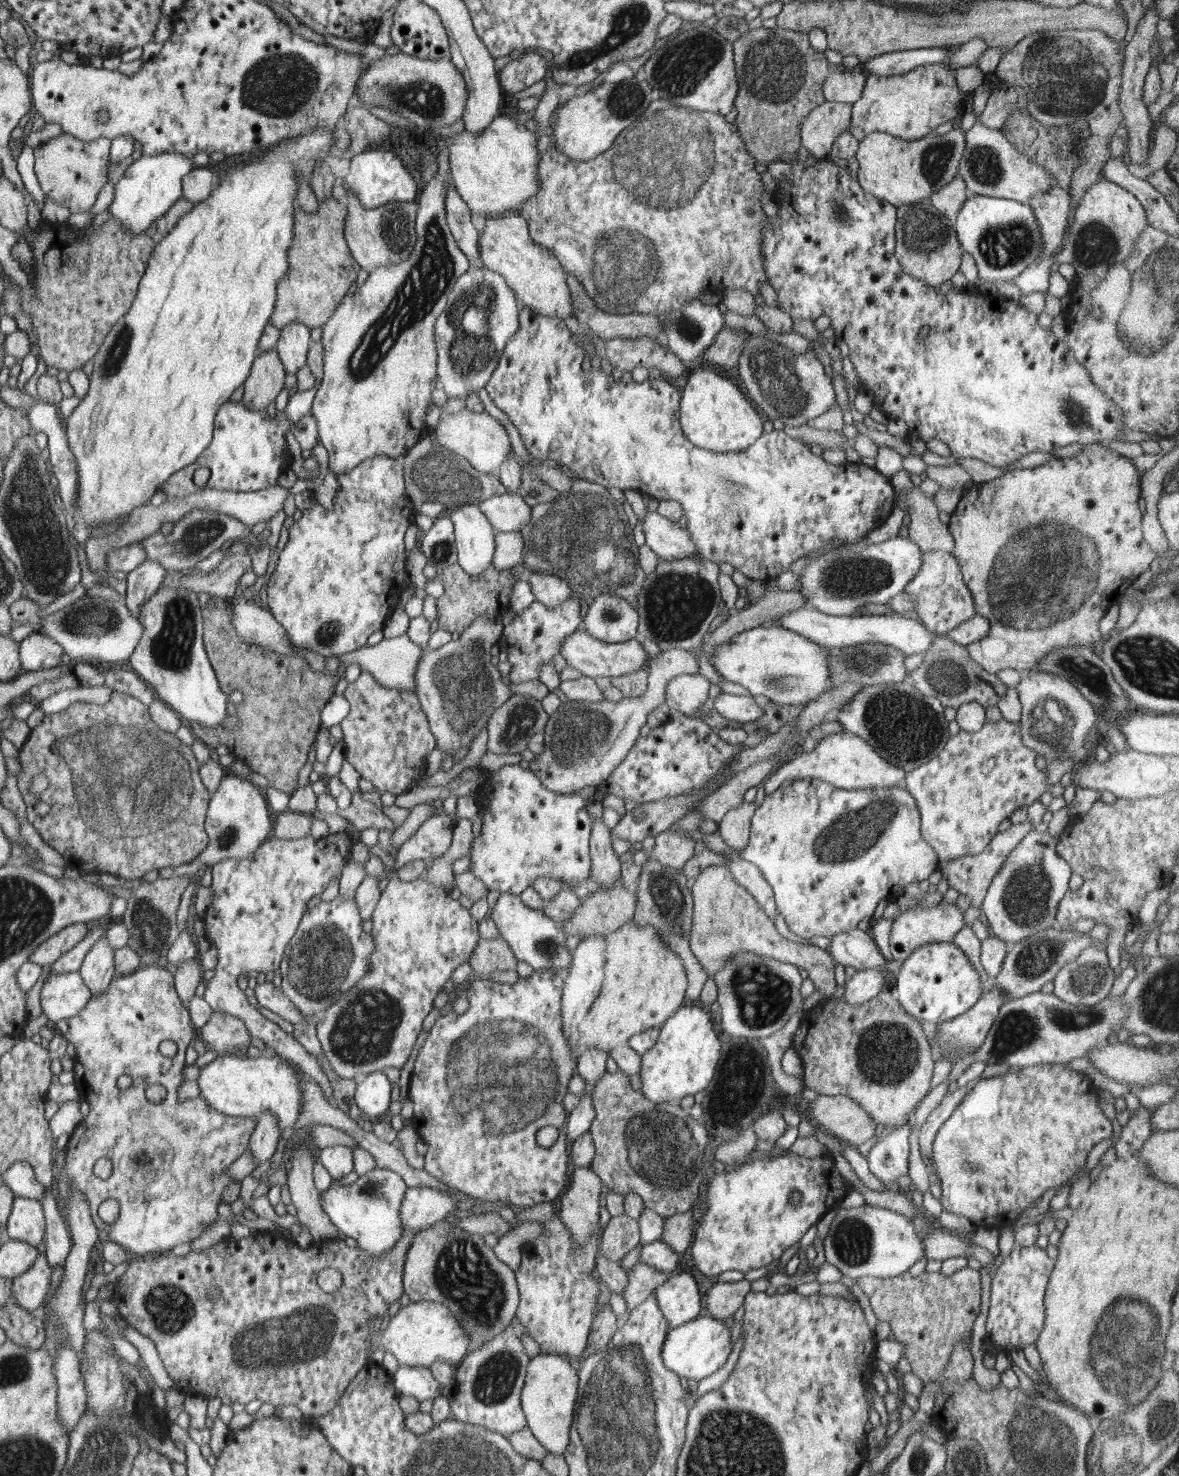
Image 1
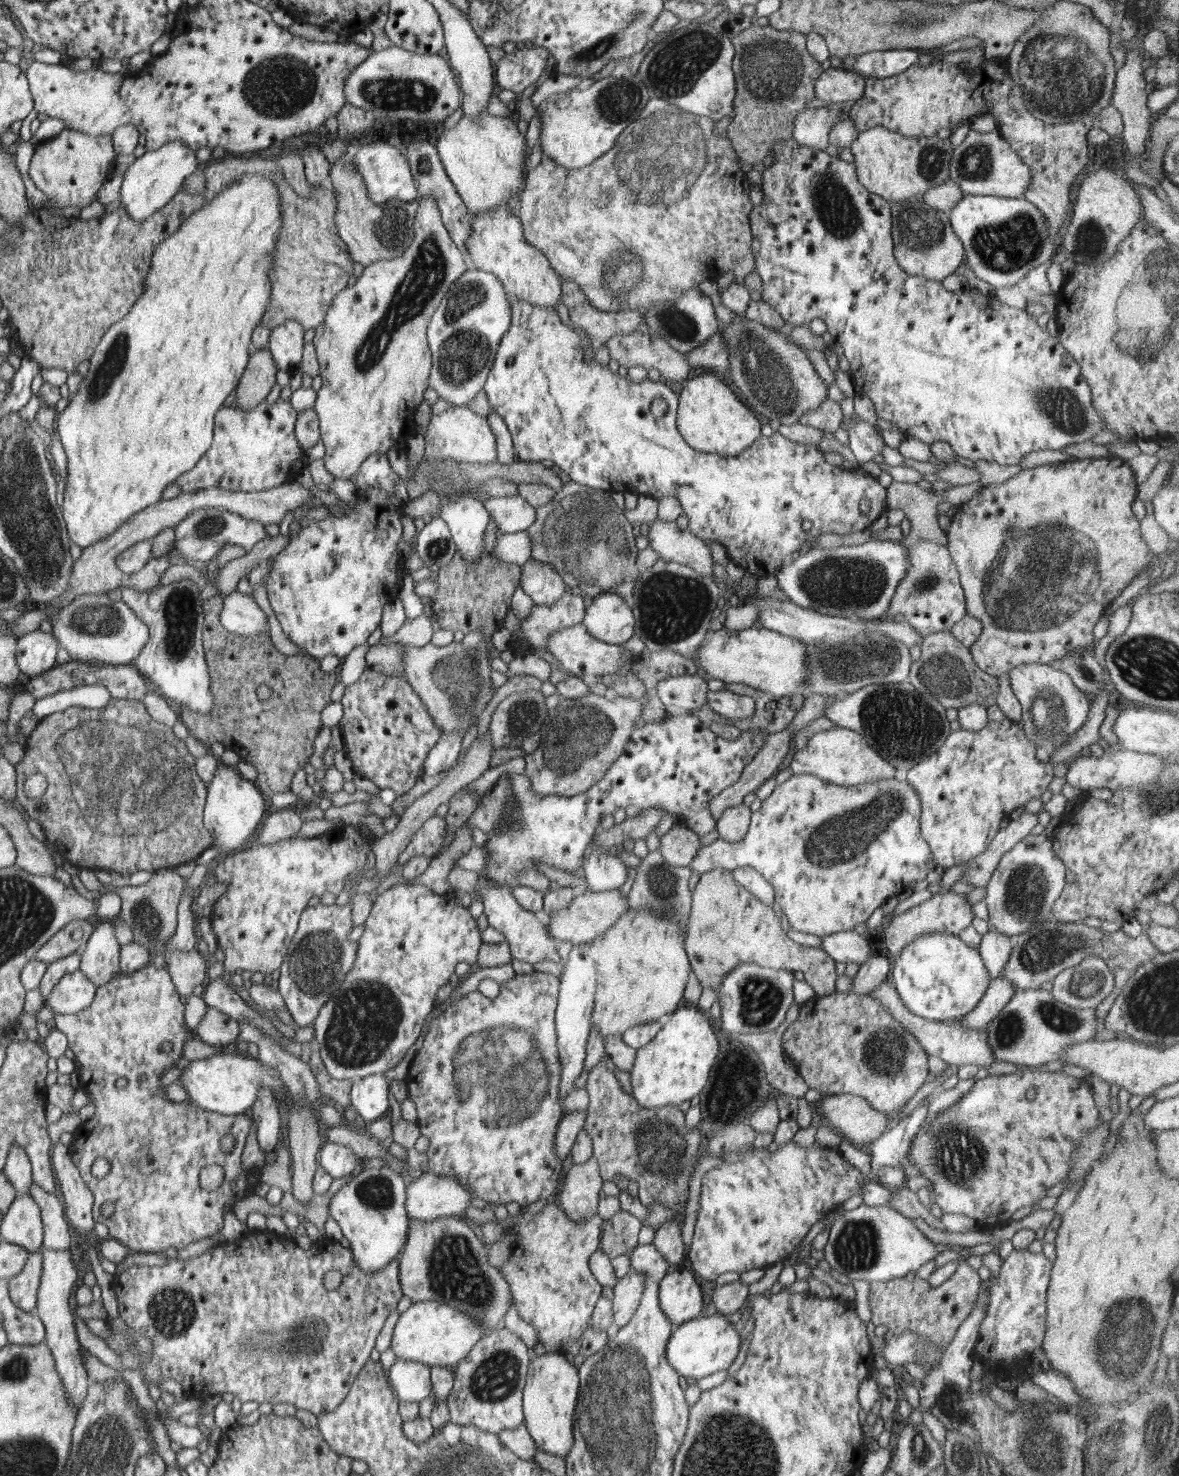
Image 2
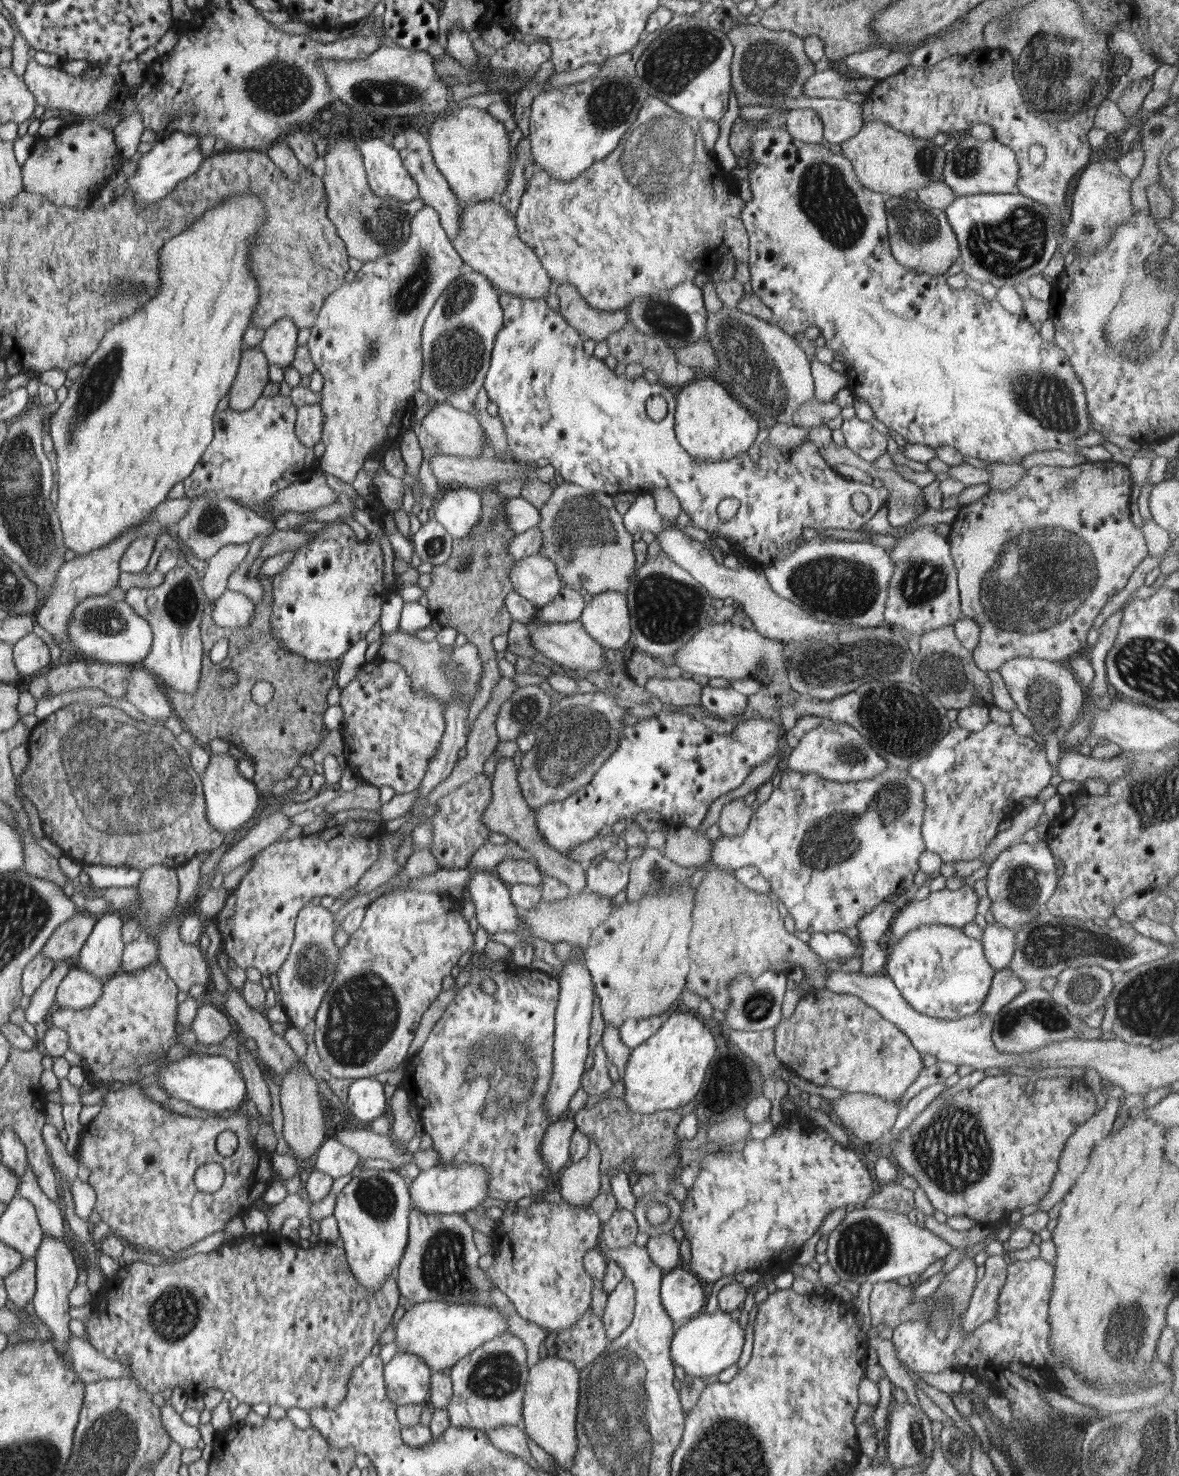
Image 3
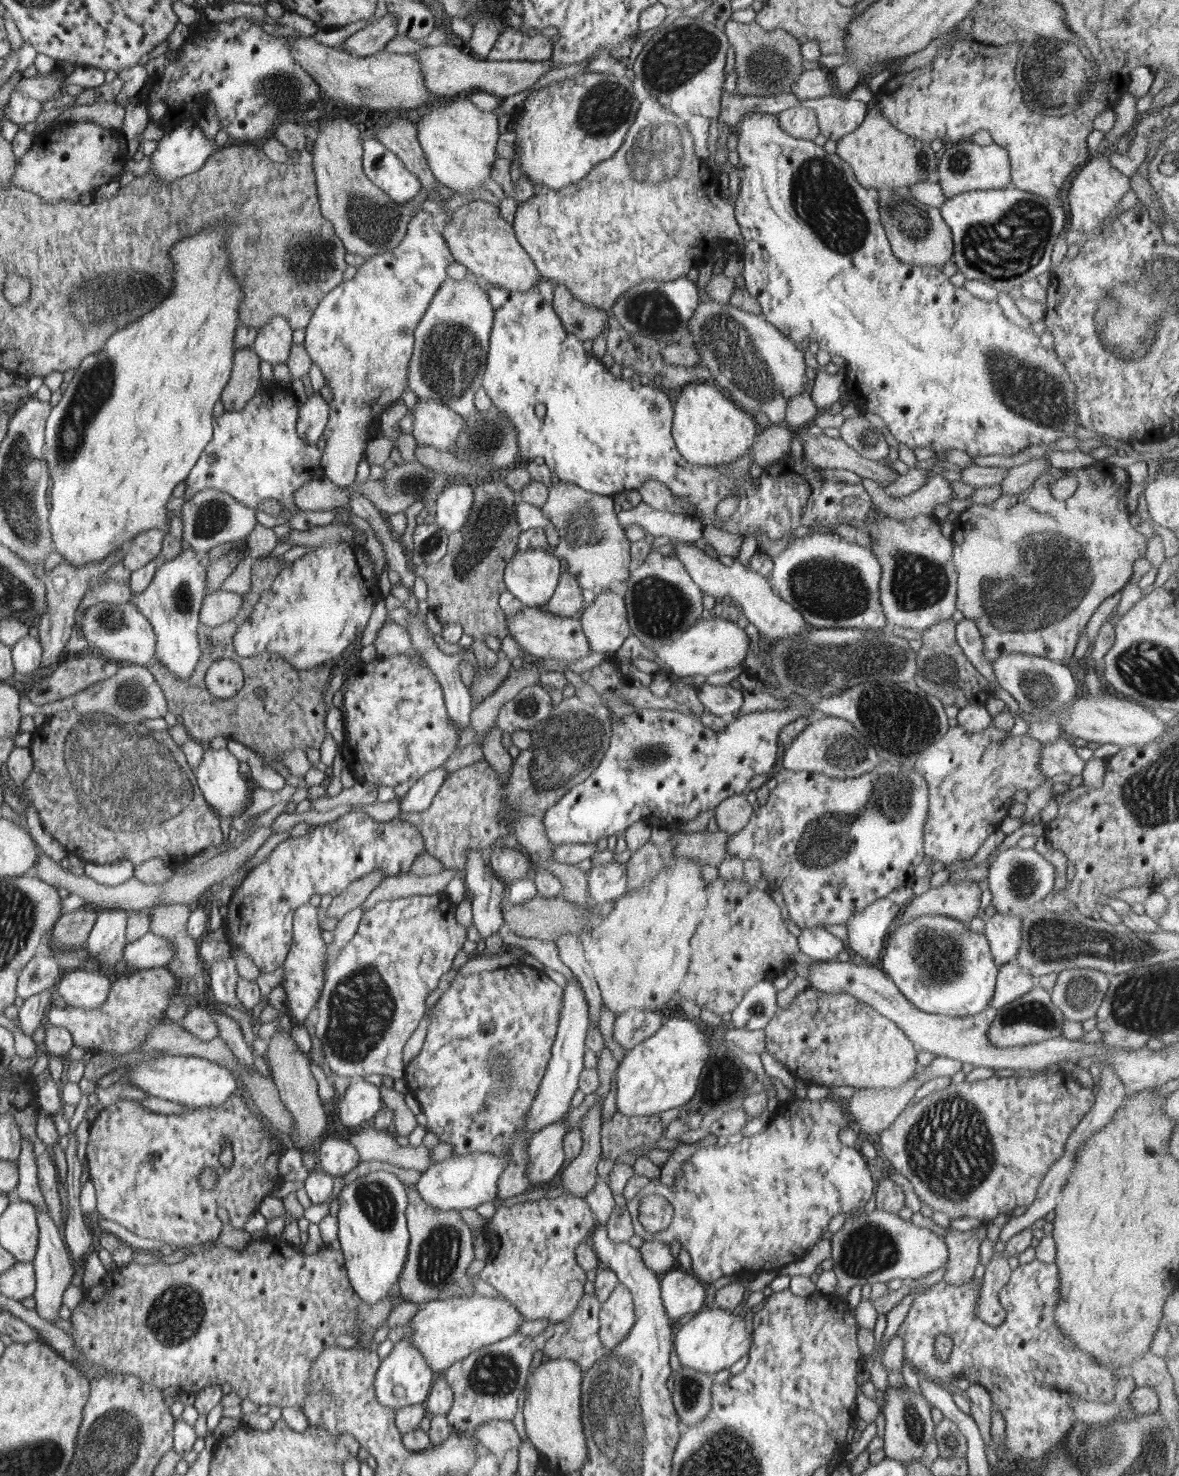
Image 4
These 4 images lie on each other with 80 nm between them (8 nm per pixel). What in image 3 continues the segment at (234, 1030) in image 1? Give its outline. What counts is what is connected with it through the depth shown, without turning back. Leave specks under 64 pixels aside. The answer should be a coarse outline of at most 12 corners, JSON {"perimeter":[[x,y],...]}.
{"perimeter":[[212,1005],[200,1007],[188,1028],[198,1042],[221,1044],[235,1022]]}

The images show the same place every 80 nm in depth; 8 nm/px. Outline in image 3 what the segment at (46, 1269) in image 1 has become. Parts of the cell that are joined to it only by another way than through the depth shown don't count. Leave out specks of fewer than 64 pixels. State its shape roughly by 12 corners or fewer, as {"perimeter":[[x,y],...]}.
{"perimeter":[[26,1259],[4,1278],[14,1308],[33,1302],[36,1259]]}

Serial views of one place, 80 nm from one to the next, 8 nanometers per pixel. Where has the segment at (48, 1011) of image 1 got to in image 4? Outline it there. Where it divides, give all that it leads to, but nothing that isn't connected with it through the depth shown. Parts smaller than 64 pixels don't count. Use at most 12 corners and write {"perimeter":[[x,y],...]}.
{"perimeter":[[66,972],[58,994],[70,1007],[95,1009],[107,1000],[112,973]]}

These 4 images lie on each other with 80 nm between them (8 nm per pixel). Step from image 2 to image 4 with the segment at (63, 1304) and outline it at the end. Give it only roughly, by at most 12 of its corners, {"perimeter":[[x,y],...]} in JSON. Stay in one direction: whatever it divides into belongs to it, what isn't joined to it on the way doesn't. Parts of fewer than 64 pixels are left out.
{"perimeter":[[38,1212],[33,1297],[40,1317],[60,1320],[74,1276],[62,1229]]}

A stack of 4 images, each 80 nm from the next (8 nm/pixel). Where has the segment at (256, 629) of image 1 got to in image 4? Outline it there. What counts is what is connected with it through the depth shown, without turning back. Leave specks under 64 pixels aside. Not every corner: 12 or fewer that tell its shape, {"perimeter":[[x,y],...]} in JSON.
{"perimeter":[[218,590],[204,598],[199,618],[212,628],[230,622],[242,595]]}

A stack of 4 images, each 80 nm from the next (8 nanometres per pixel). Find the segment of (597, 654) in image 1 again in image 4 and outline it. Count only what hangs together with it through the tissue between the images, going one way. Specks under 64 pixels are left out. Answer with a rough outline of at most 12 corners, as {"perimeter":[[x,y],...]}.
{"perimeter":[[524,606],[506,618],[524,653],[574,663],[590,655],[576,617]]}

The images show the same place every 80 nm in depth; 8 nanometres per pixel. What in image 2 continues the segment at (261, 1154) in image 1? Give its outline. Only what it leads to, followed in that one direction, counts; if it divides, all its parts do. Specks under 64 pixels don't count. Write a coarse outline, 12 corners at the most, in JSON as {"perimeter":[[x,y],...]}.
{"perimeter":[[260,1087],[254,1112],[264,1153],[278,1143],[282,1120],[270,1088]]}

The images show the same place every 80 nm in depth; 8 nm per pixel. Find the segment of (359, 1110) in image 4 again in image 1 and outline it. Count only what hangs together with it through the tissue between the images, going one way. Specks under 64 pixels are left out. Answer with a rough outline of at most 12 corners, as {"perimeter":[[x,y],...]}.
{"perimeter":[[383,1071],[356,1086],[356,1106],[370,1122],[390,1106],[390,1080]]}

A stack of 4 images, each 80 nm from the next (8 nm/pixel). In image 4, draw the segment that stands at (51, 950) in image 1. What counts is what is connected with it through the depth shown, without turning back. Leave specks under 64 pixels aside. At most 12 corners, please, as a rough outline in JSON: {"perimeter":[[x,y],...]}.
{"perimeter":[[86,905],[55,922],[49,944],[83,946],[98,909]]}

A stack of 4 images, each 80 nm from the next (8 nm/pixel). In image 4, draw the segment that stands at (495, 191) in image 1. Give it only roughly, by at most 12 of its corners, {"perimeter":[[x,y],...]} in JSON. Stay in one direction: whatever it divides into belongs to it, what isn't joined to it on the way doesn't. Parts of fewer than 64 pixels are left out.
{"perimeter":[[465,94],[416,124],[428,170],[454,193],[498,158],[498,113]]}

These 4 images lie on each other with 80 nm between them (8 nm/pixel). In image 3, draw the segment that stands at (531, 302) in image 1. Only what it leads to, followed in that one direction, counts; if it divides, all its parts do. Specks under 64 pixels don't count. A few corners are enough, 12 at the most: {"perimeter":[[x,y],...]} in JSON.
{"perimeter":[[498,201],[465,206],[451,239],[500,293],[555,285]]}

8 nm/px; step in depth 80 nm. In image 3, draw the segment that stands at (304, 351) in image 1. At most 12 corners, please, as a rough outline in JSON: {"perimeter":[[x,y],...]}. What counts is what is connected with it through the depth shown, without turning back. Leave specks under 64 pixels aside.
{"perimeter":[[291,318],[265,329],[259,346],[272,364],[293,364],[299,329]]}

